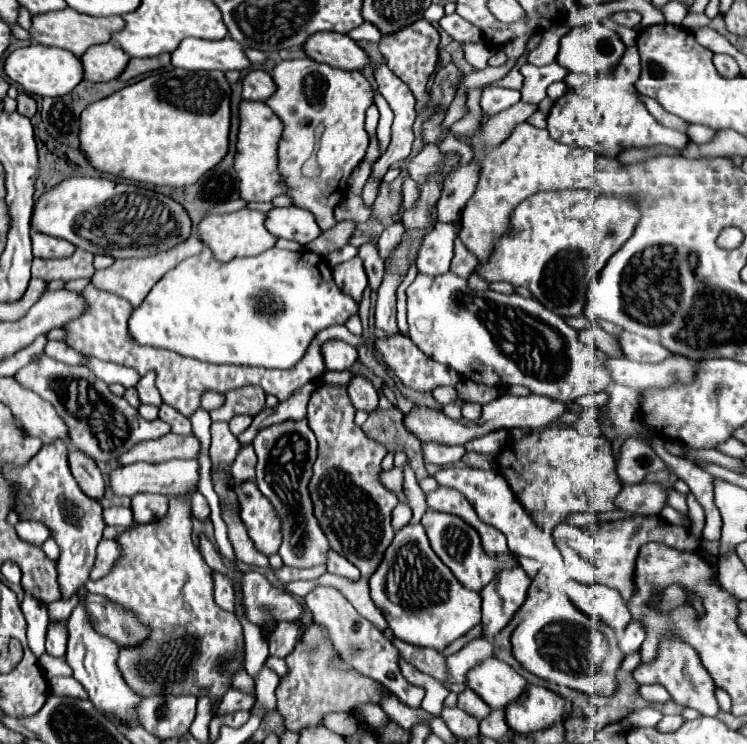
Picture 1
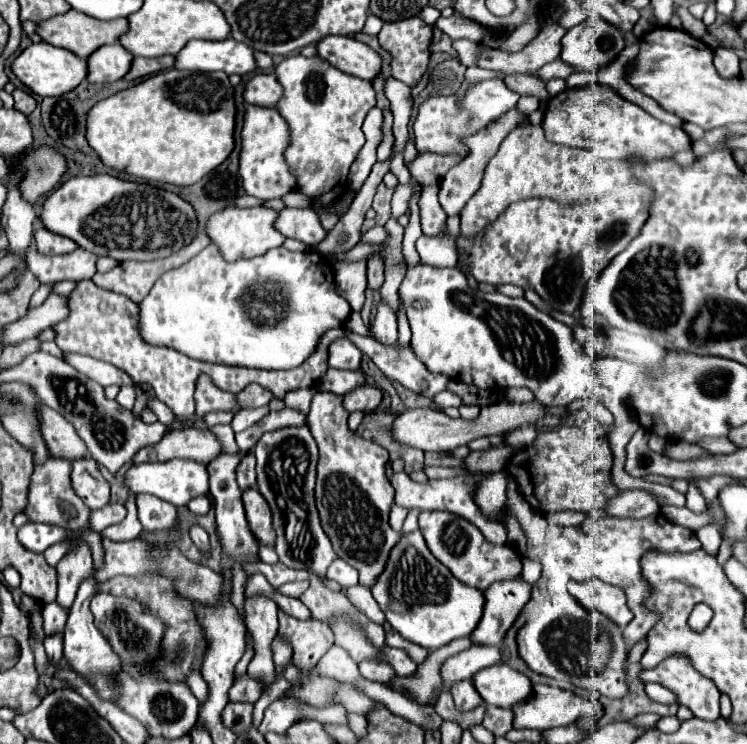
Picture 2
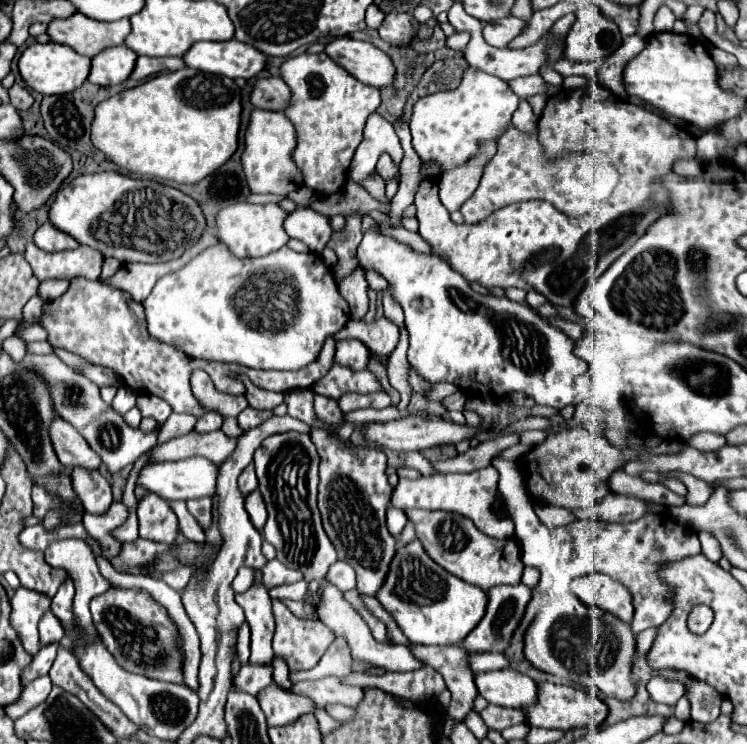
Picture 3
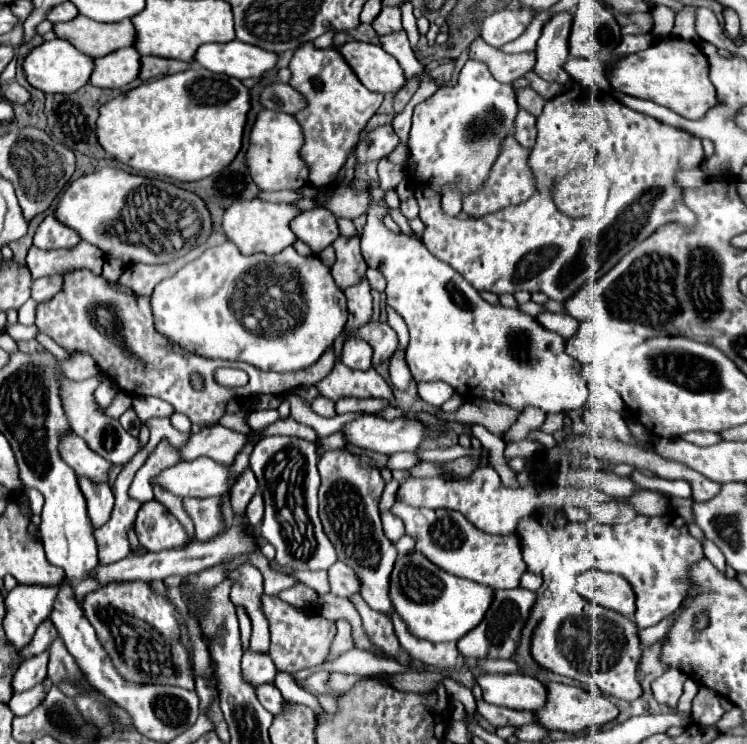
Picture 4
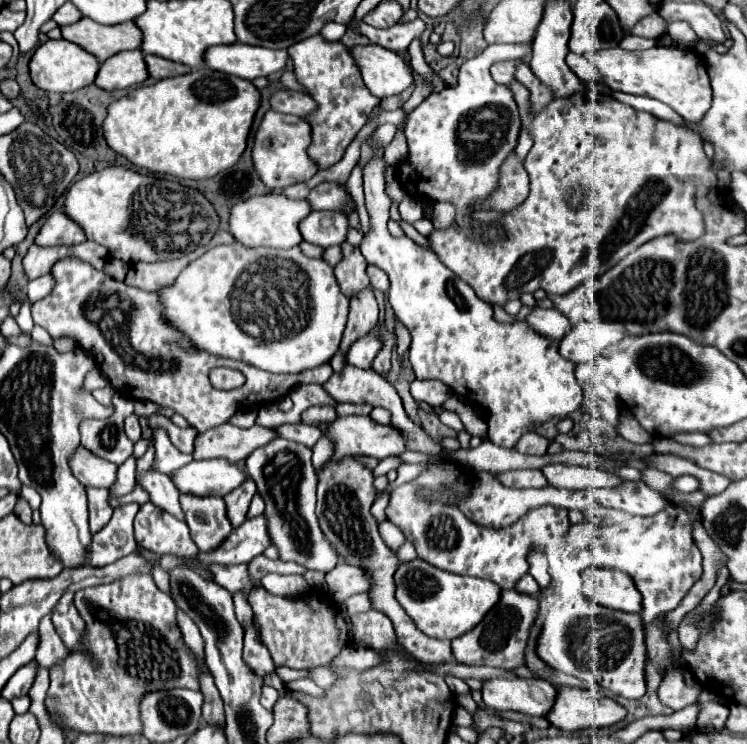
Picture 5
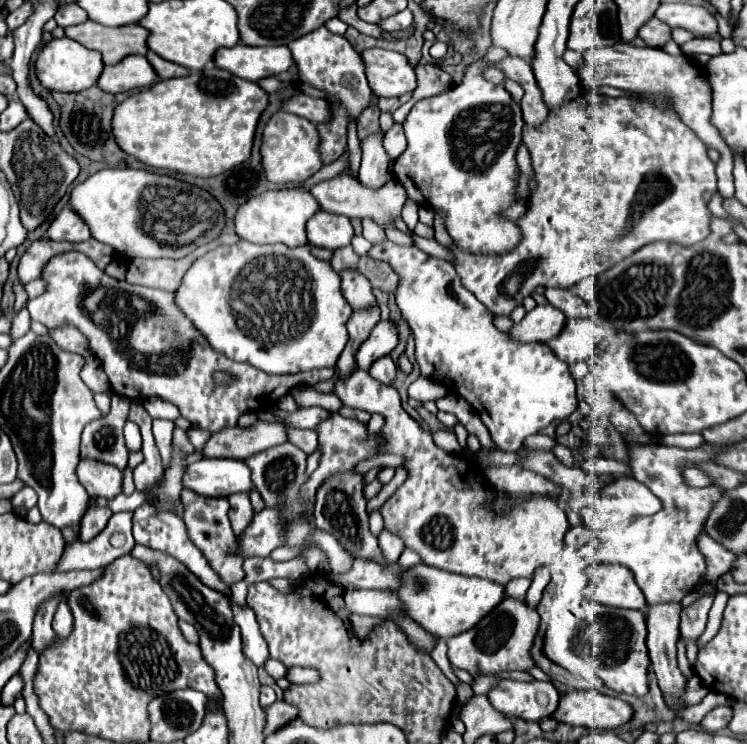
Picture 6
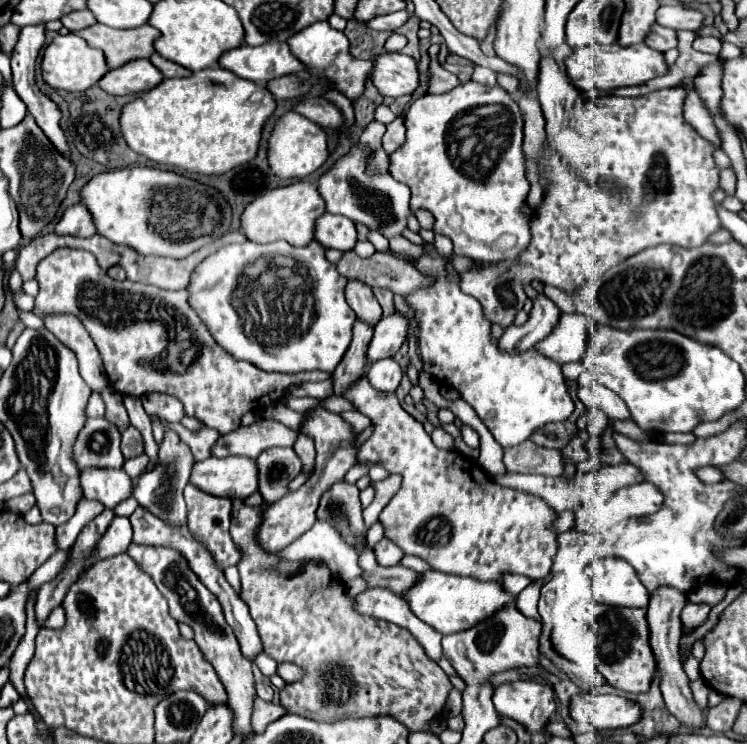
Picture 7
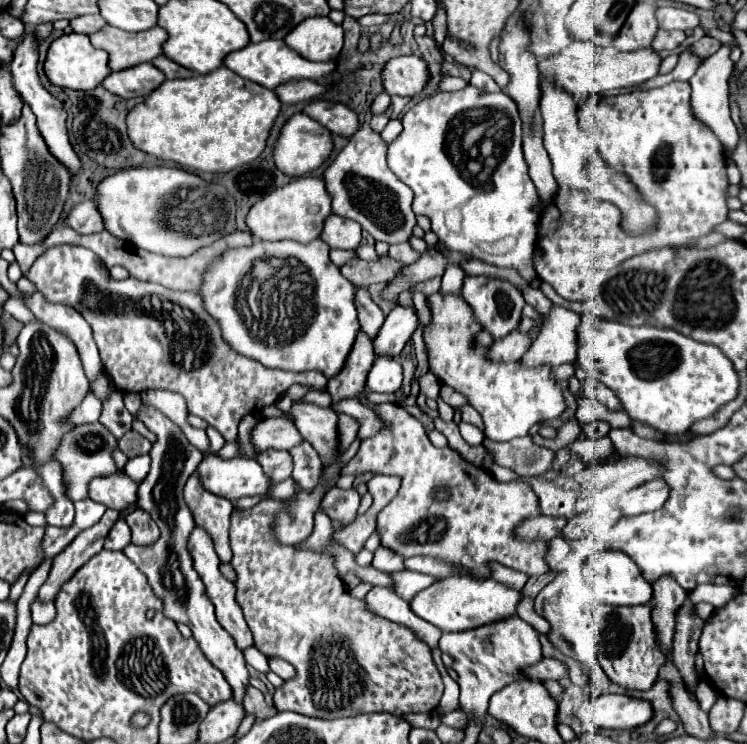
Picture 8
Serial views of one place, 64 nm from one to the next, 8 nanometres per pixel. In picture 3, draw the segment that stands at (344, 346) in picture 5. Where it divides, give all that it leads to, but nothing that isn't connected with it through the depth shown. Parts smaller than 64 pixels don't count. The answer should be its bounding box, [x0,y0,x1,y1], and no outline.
[338,268,368,320]

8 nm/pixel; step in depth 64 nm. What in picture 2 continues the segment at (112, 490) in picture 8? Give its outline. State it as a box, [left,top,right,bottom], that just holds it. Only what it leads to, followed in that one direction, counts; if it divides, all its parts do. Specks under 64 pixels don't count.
[40,406,90,462]

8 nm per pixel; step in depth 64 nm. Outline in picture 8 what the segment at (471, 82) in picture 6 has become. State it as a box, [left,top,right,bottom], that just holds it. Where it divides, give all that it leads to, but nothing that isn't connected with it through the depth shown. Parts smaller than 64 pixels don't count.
[388,86,540,282]

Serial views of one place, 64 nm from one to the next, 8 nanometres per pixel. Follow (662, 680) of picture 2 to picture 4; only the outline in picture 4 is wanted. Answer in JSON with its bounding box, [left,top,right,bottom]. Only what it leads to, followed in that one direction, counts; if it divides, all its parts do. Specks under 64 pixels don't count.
[692,686,724,726]

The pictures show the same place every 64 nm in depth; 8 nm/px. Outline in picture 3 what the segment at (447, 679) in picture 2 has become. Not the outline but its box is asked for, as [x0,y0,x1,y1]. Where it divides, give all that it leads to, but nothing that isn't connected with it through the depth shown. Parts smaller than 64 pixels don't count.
[468,652,508,674]

